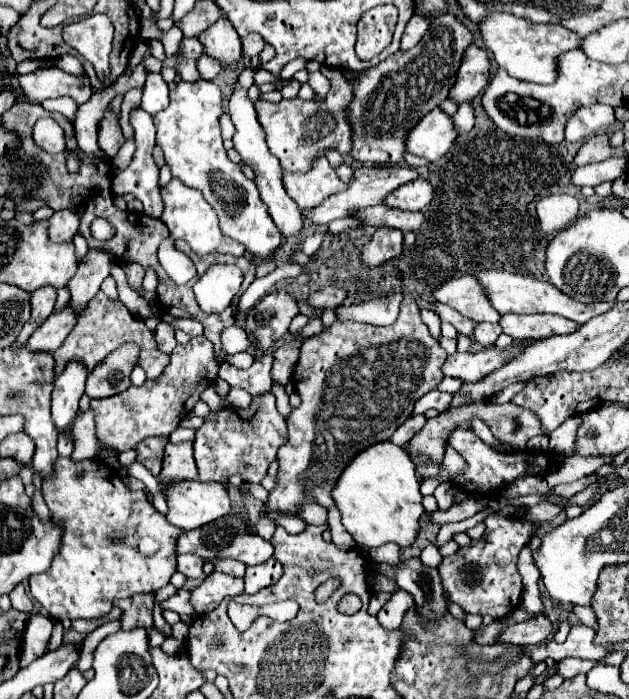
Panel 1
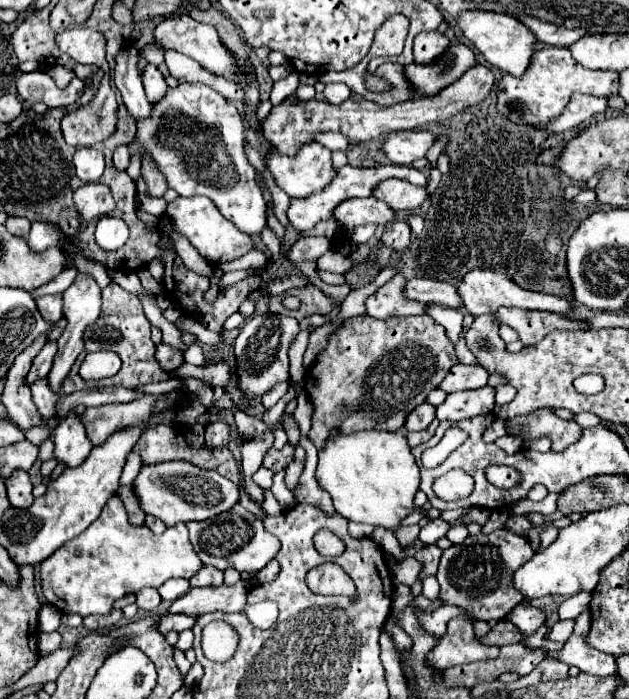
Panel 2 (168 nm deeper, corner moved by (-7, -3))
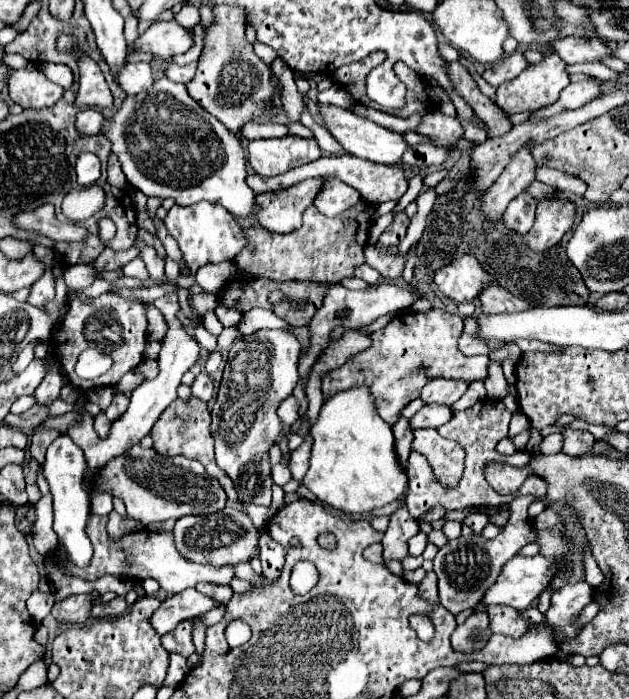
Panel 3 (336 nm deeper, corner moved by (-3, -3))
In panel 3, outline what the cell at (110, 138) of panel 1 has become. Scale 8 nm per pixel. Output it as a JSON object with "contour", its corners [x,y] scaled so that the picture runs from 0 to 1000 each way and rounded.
{"contour":[[[183,219],[173,222],[173,233],[170,233],[170,259],[183,268],[199,268],[202,265],[202,256],[189,239],[189,227]]]}

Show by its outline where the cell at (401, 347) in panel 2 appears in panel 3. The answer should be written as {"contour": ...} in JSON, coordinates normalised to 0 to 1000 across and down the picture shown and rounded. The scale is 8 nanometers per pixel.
{"contour":[[[685,442],[679,448],[634,448],[612,471],[590,476],[590,496],[552,514],[542,525],[514,534],[514,574],[558,554],[583,554],[596,571],[603,597],[625,608],[634,602],[647,577],[669,565],[679,545],[692,539],[736,542],[742,548],[774,539],[777,511],[736,511],[727,499],[727,485],[736,474],[736,454]]]}

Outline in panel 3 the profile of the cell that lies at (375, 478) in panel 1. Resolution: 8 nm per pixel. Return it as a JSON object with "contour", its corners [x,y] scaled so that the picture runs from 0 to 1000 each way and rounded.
{"contour":[[[552,557],[514,577],[507,602],[494,611],[498,645],[491,674],[480,688],[463,685],[450,695],[453,705],[485,694],[507,717],[558,737],[587,734],[644,708],[647,677],[628,648],[622,608],[603,599],[596,577],[583,557]]]}

